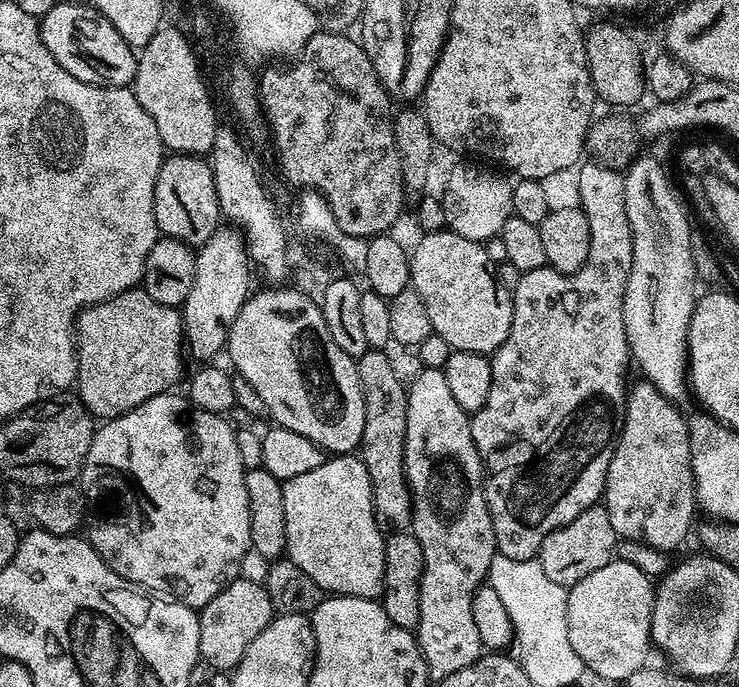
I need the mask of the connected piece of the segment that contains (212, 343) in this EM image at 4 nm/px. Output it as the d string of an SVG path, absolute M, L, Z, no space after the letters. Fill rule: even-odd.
M221 226L205 244L199 245L196 252L196 269L194 270L194 286L190 286L190 294L182 305L184 318L184 335L186 348L192 351L196 362L208 362L211 356L225 351L228 343L228 331L234 326L234 318L248 301L248 268L250 257L246 245L231 227Z

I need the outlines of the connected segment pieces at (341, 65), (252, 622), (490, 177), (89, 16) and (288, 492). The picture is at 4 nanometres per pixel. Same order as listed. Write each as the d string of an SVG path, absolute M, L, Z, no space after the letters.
M318 30L304 47L304 68L292 68L289 72L268 68L259 73L260 106L263 119L268 119L272 127L272 144L280 159L281 174L297 184L297 189L313 188L322 193L346 234L371 238L391 229L388 227L404 208L406 191L393 128L394 101L364 53L363 43L350 37Z
M237 578L230 582L206 606L199 609L200 625L198 626L198 646L200 660L208 663L212 670L232 670L246 654L250 642L266 630L272 620L274 609L270 594L263 583L256 580Z
M458 166L449 174L444 190L440 193L443 213L446 215L445 227L449 231L481 242L499 235L512 215L513 183L509 179L507 181L503 173L496 172L480 166Z
M57 2L40 20L40 33L58 66L82 82L103 88L122 88L131 85L136 76L137 53L95 7Z
M336 454L325 458L322 466L301 474L298 478L283 481L284 509L286 510L287 559L310 574L321 593L334 596L357 596L377 599L384 591L384 541L382 525L372 509L370 474L366 474L364 461L356 454Z

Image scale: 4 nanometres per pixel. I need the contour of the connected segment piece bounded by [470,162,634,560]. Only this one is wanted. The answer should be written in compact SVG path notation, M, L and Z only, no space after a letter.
M584 162L579 165L576 176L576 192L580 195L578 206L586 214L590 222L590 254L586 262L576 272L559 272L550 267L543 267L529 272L519 273L516 288L512 293L512 321L510 334L506 334L506 342L491 353L492 381L490 395L486 397L486 406L482 410L471 413L472 437L474 446L480 455L480 463L484 470L484 497L488 503L488 513L494 526L497 553L506 558L531 560L540 551L540 543L554 530L574 522L578 514L593 507L604 495L606 470L610 466L610 458L616 449L616 439L620 437L620 425L624 422L624 406L626 403L626 383L624 375L630 368L630 353L628 350L628 335L624 325L624 295L626 282L630 278L630 266L634 254L634 242L630 230L630 218L626 214L626 186L624 176L617 169L607 168L604 164Z

